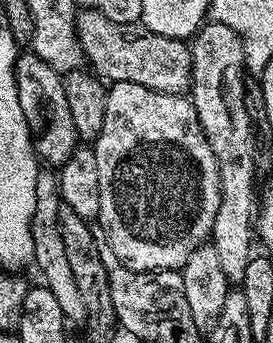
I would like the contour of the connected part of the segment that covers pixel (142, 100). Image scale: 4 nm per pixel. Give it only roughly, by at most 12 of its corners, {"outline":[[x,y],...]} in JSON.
{"outline":[[108,88],[99,231],[135,272],[211,237],[220,171],[191,99]]}

